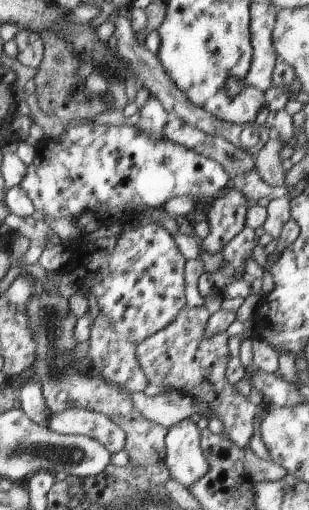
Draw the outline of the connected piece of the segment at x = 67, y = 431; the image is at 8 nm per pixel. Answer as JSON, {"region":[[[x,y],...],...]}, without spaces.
{"region":[[[82,408],[49,415],[46,427],[62,435],[83,435],[95,439],[109,454],[123,449],[124,432],[101,413]]]}

